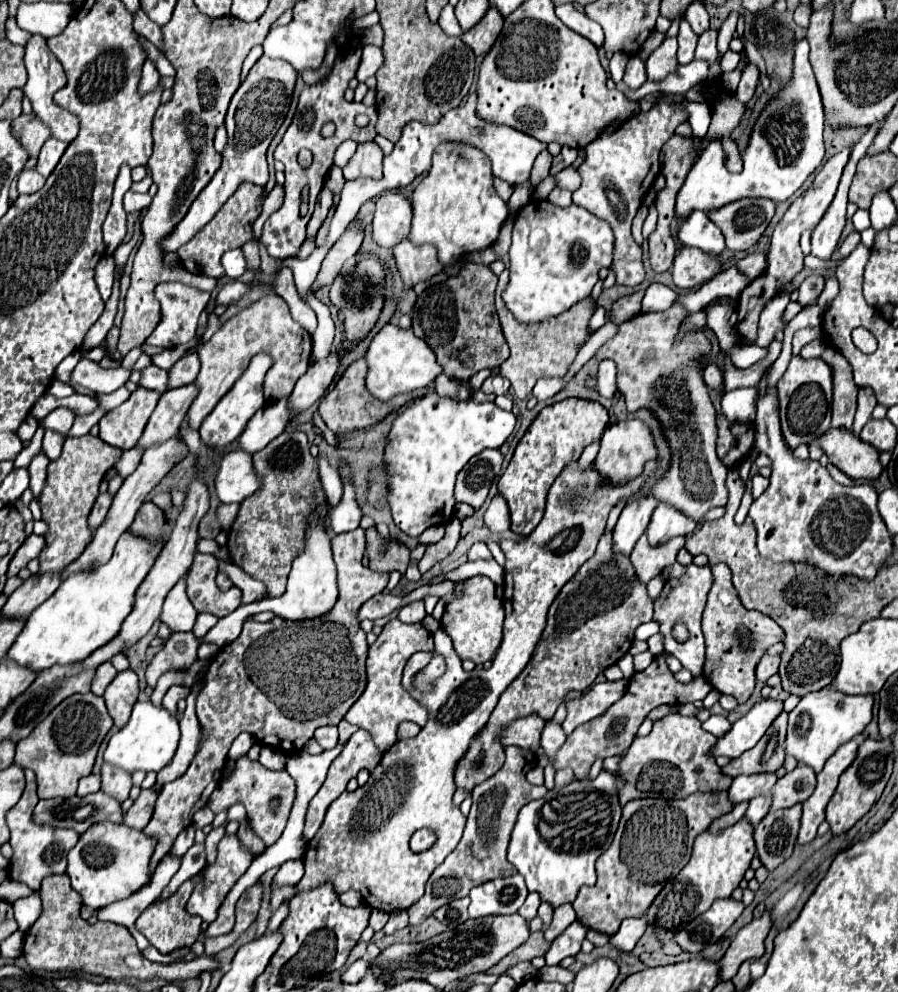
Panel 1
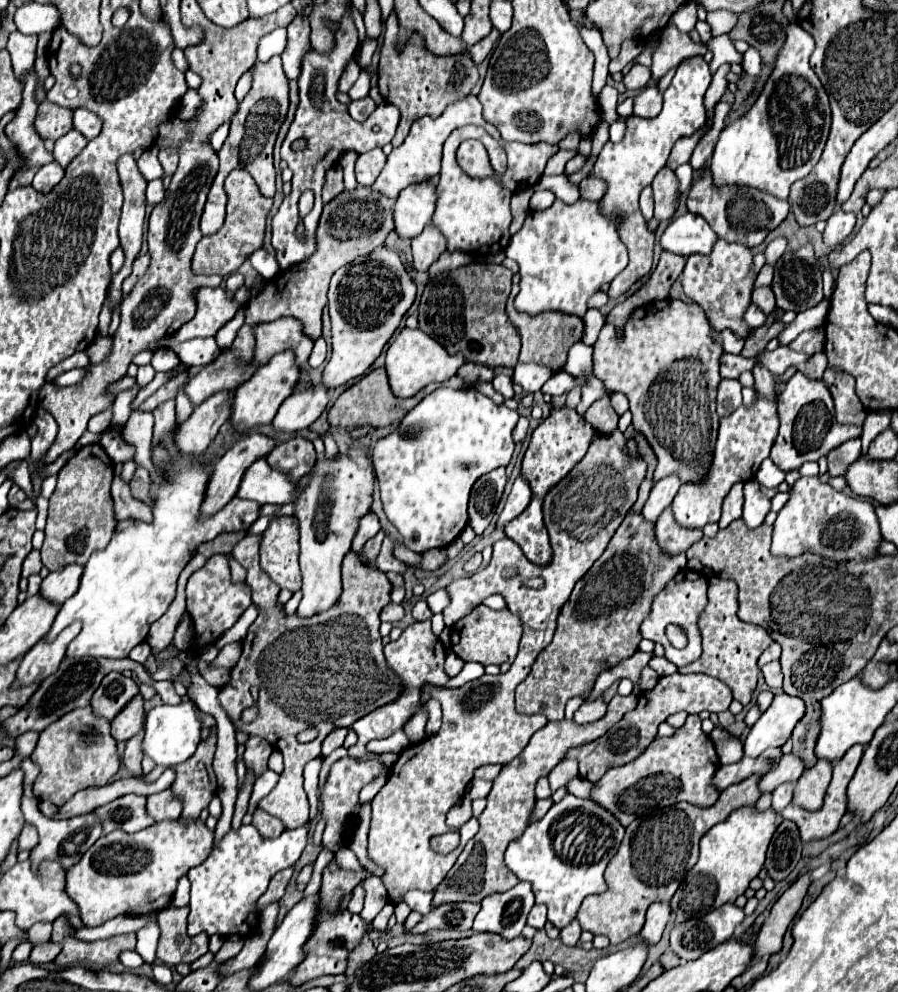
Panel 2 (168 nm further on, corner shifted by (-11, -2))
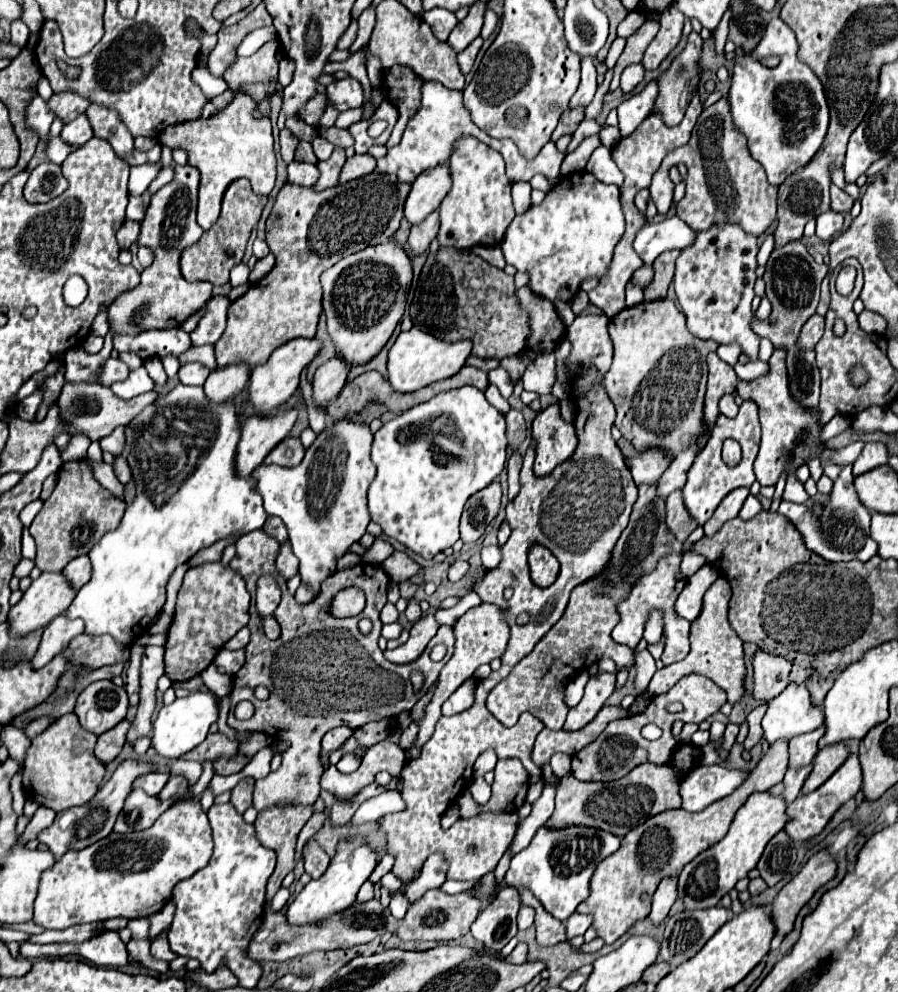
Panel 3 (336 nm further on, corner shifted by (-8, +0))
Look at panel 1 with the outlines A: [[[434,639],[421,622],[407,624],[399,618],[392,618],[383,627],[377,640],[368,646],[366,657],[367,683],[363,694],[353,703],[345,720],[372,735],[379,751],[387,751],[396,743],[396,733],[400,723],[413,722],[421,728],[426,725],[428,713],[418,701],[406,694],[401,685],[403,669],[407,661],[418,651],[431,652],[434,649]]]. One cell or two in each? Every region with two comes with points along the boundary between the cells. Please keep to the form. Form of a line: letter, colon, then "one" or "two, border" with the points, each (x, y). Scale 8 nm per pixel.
A: one

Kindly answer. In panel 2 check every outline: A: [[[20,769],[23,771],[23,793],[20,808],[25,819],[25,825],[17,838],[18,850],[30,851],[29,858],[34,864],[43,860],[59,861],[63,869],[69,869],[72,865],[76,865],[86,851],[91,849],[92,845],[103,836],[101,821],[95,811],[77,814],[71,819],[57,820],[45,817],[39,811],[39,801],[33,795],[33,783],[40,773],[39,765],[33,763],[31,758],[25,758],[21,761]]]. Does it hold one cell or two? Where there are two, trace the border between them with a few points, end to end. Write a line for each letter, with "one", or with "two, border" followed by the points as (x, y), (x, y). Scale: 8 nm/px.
A: two, border (25, 822), (30, 823), (37, 830), (38, 835), (38, 842), (30, 852)

